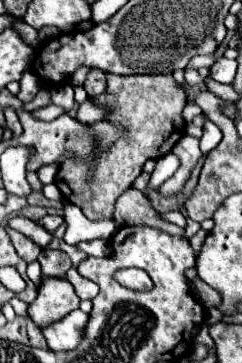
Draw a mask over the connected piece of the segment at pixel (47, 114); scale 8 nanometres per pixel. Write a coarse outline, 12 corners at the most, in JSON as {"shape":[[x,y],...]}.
{"shape":[[49,104],[35,110],[39,120],[55,120],[65,110],[61,106]]}

